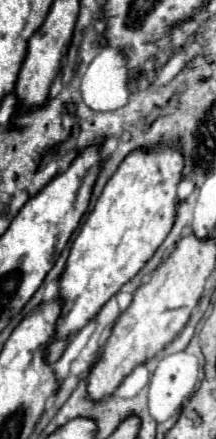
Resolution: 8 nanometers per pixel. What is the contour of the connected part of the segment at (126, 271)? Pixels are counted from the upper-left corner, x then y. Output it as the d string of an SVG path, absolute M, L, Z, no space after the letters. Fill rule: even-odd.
M163 146L161 150L153 148L153 152L137 150L121 162L113 178L107 182L93 212L87 216L71 246L59 280L59 300L63 304L61 316L55 324L55 336L45 350L45 360L49 364L55 364L61 358L69 338L87 326L103 304L113 298L123 284L139 274L161 246L175 222L175 198L181 170L183 154L173 146Z

